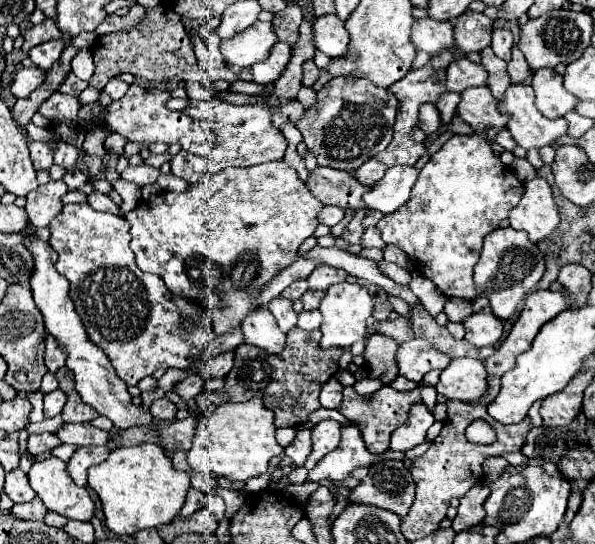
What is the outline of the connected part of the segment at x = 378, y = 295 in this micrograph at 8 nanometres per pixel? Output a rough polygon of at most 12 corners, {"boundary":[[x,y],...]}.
{"boundary":[[377,285],[367,287],[373,297],[373,317],[385,321],[393,311],[387,293]]}

